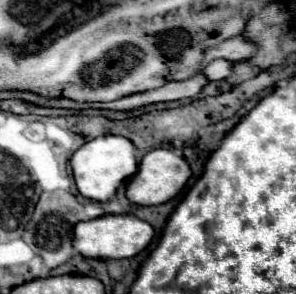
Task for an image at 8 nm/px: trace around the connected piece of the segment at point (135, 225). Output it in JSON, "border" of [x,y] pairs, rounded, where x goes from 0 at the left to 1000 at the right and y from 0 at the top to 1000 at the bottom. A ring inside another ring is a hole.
{"border":[[[345,731],[304,752],[257,759],[250,772],[250,847],[284,874],[311,881],[426,881],[486,854],[514,820],[520,779],[507,759],[453,731]]]}

